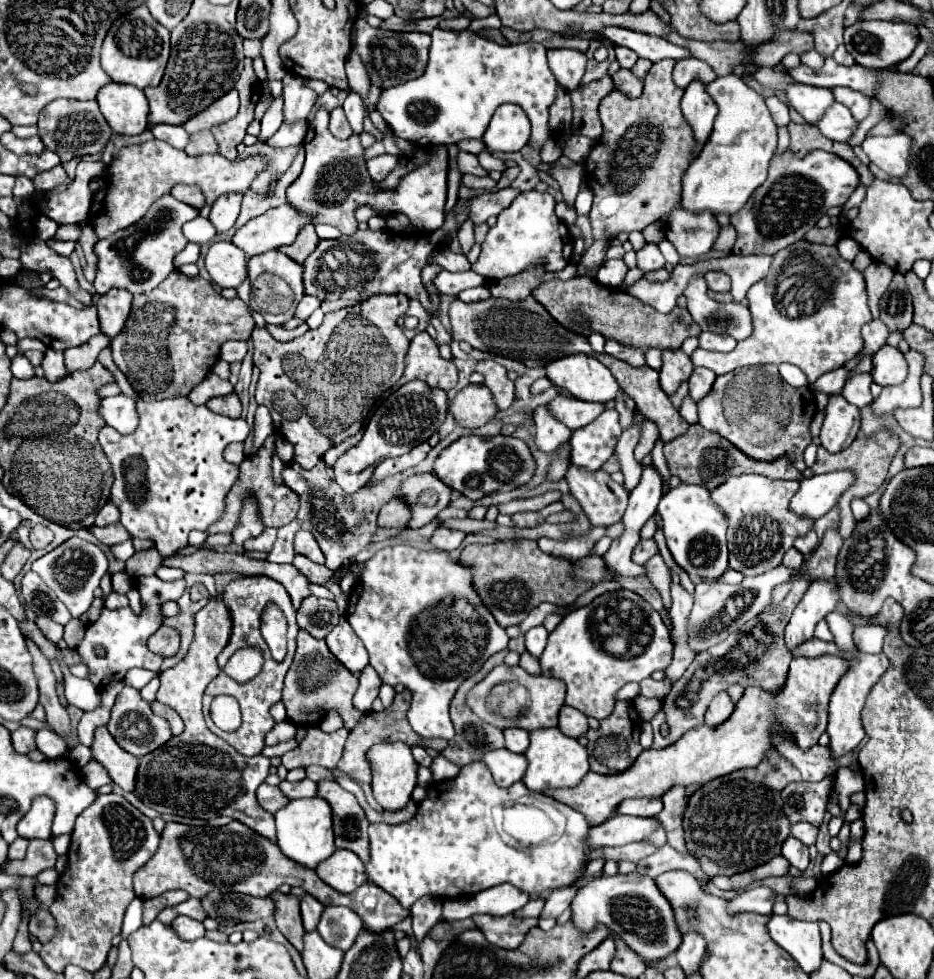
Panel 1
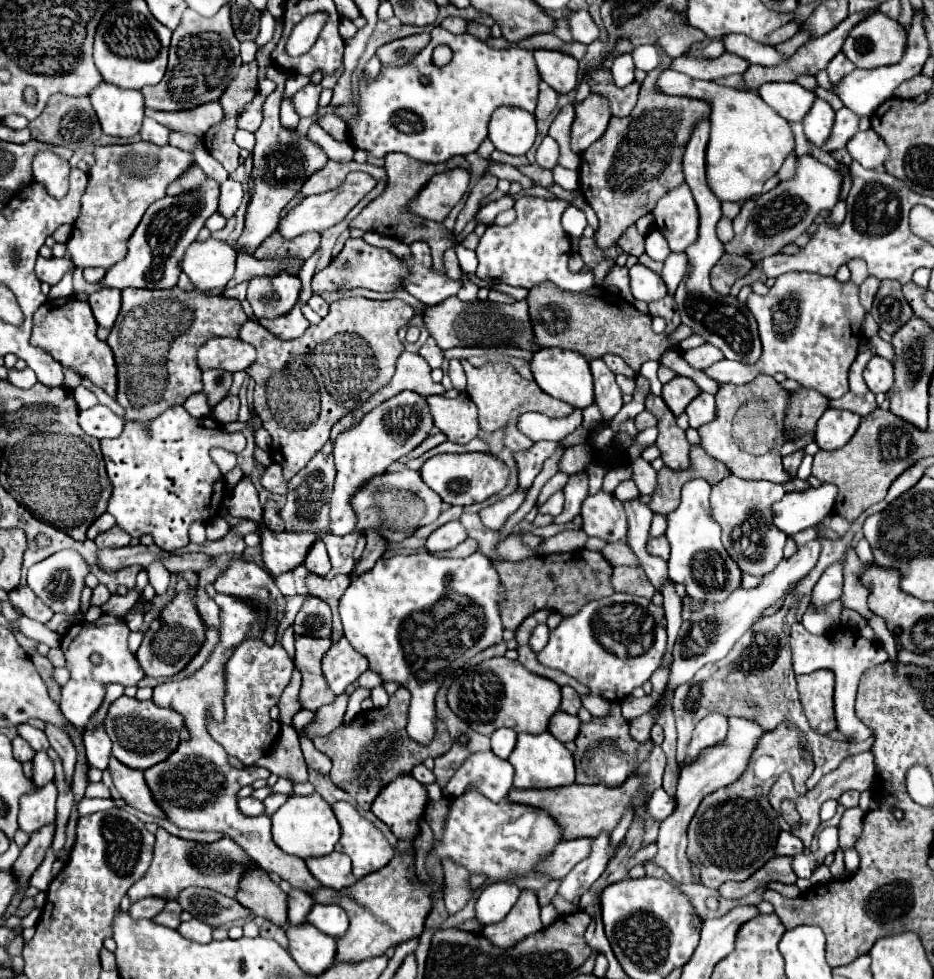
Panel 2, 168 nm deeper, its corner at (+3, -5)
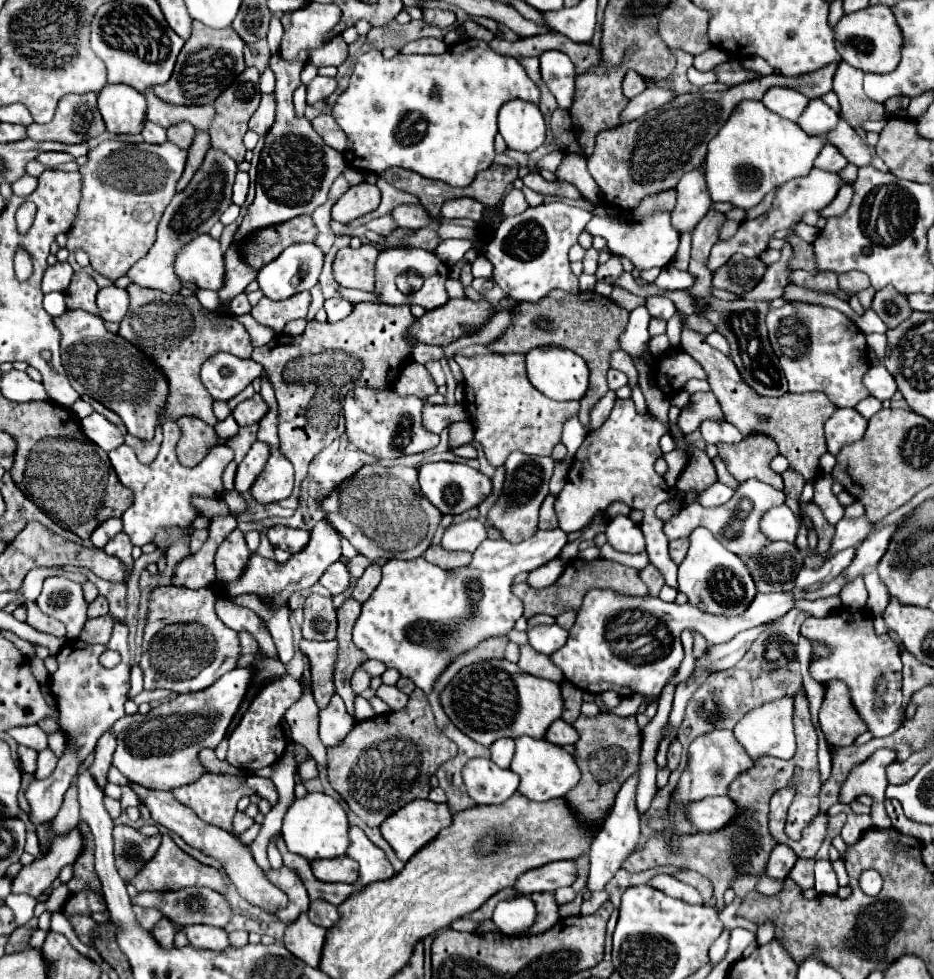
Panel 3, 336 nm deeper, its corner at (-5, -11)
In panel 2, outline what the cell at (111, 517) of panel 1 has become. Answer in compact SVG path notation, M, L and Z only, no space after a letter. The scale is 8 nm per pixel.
M104 513L102 517L98 517L98 519L90 525L90 529L86 531L86 537L88 537L88 539L96 539L96 535L100 535L100 533L104 533L104 531L112 529L114 525L116 525L114 517L112 517L112 515L108 515L108 513Z

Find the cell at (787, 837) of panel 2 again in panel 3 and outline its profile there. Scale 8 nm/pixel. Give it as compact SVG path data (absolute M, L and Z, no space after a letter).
M780 843L774 847L774 851L770 855L766 875L774 877L774 879L786 879L786 875L790 873L790 869L794 867L796 861L798 861L798 855L788 845Z

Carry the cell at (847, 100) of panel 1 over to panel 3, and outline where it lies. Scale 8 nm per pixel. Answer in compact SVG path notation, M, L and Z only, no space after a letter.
M824 145L814 161L814 167L822 171L830 171L830 173L840 173L846 165L848 165L846 157L834 145Z

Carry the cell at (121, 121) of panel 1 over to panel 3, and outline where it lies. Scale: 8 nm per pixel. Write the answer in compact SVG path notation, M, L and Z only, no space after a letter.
M104 85L98 93L98 109L106 129L116 135L134 135L146 121L146 97L128 85Z

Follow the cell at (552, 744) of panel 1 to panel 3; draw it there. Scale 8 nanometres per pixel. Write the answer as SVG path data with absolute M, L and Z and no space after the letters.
M518 737L516 753L514 753L510 769L520 775L518 791L532 801L548 801L554 797L564 797L580 781L580 769L576 765L574 757L570 753L566 753L562 747L558 747L546 739Z

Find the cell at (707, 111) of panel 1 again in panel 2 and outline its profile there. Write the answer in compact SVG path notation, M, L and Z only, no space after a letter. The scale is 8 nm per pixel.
M708 119L700 121L692 133L692 139L686 145L686 151L684 151L682 167L684 167L686 183L690 185L692 195L698 205L698 211L700 211L700 231L698 231L698 239L686 249L688 267L686 267L686 273L684 273L678 289L676 289L674 299L678 305L678 313L682 317L682 323L688 325L694 333L706 337L708 343L712 343L714 347L718 347L726 355L724 359L734 359L740 363L756 363L762 353L762 343L758 337L758 327L756 327L754 315L750 313L746 303L738 301L738 297L732 297L732 295L722 297L710 285L710 269L724 255L724 249L722 249L720 239L716 237L716 223L722 217L722 209L720 209L722 203L710 191L710 187L706 183L706 175L704 175L704 155L706 155L706 145L708 145L708 129L710 129Z

